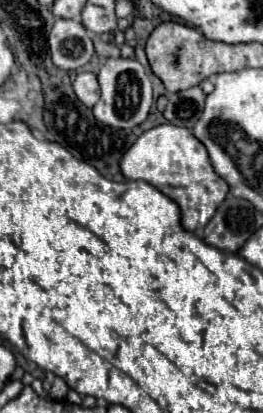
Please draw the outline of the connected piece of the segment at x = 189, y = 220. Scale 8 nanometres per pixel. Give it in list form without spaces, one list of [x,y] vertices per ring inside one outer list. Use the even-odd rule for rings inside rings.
[[[163,123],[145,131],[123,155],[121,171],[127,179],[147,181],[171,197],[181,207],[181,223],[187,231],[203,229],[229,191],[225,179],[213,171],[205,145],[189,129],[175,127],[171,123]]]

